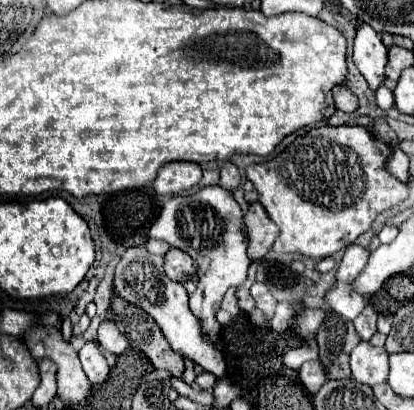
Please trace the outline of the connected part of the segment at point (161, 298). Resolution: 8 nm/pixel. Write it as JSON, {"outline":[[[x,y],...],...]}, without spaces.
{"outline":[[[143,247],[127,249],[121,261],[117,263],[115,277],[113,277],[113,291],[121,299],[127,299],[127,303],[137,305],[139,309],[147,311],[155,319],[155,323],[161,327],[173,351],[179,351],[185,359],[195,361],[205,371],[211,371],[217,377],[225,373],[223,355],[213,347],[211,339],[207,339],[207,335],[203,333],[203,323],[199,323],[195,313],[189,309],[189,297],[187,297],[185,287],[179,283],[173,283],[165,275],[163,257],[151,255]]]}

